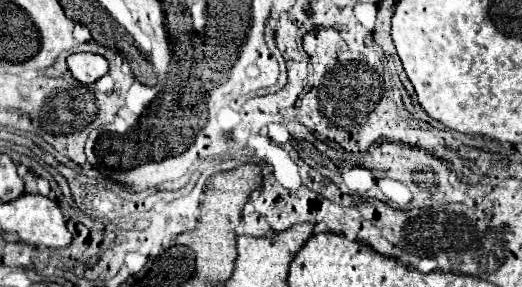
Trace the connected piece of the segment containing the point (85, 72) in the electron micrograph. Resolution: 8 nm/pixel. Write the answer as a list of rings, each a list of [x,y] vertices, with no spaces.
[[[74,53],[68,57],[68,69],[80,83],[94,83],[108,73],[108,61],[94,53]]]

